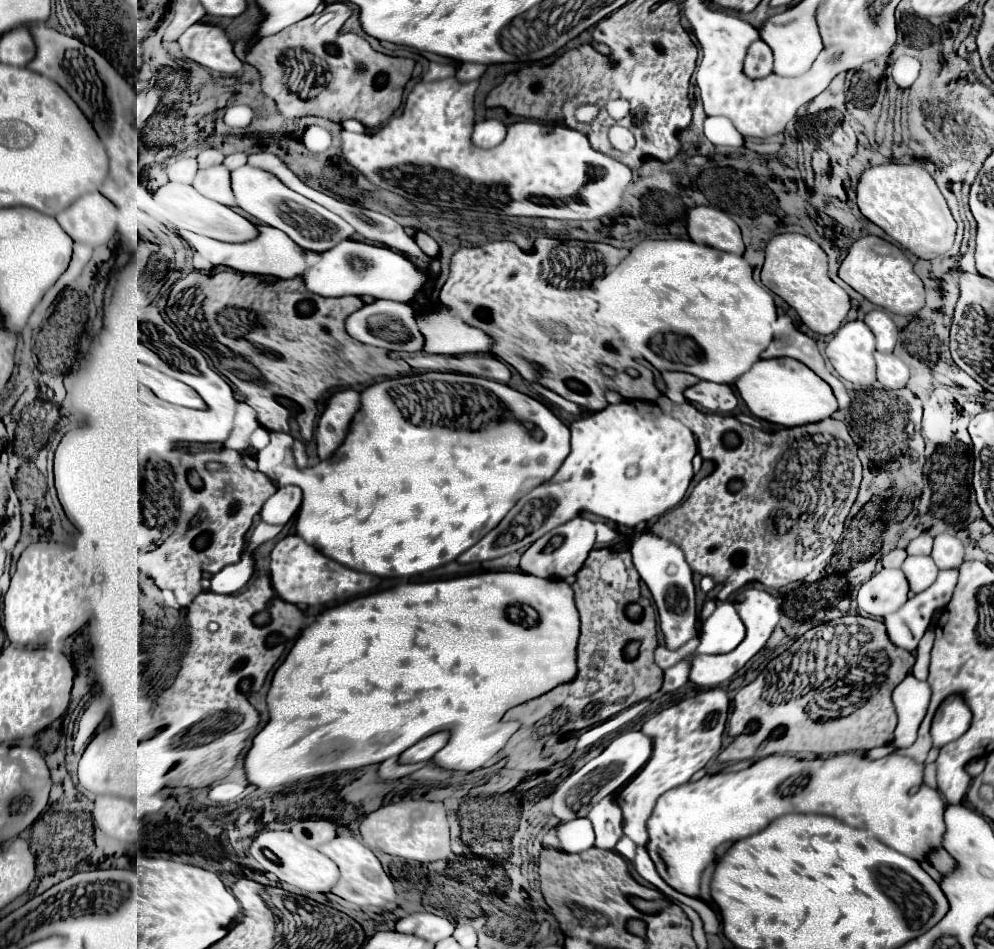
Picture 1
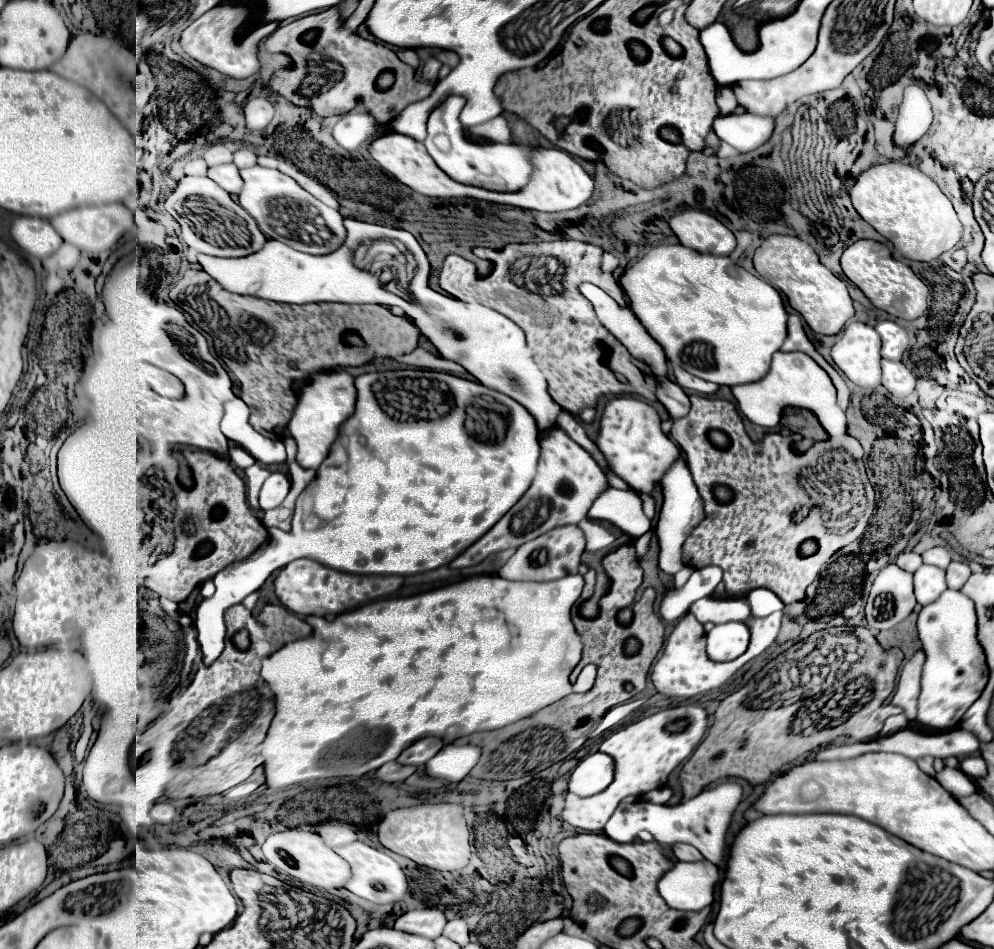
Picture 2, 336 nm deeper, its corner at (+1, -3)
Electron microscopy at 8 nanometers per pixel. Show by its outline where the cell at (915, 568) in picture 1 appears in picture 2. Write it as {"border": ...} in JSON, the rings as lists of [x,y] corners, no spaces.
{"border":[[[922,564],[914,572],[914,592],[916,592],[918,604],[926,606],[926,604],[934,602],[944,590],[946,590],[946,580],[944,580],[942,568]]]}

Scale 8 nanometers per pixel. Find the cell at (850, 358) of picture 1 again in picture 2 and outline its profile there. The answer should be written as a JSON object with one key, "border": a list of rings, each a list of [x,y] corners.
{"border":[[[850,322],[832,346],[832,360],[856,386],[880,386],[880,336],[862,322]]]}

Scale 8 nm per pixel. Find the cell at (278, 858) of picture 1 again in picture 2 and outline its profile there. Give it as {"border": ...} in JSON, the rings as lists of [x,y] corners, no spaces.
{"border":[[[284,830],[278,834],[268,836],[268,840],[262,844],[264,860],[272,864],[272,868],[280,874],[288,874],[302,882],[304,886],[316,888],[316,890],[332,890],[332,888],[342,888],[348,882],[350,876],[350,866],[344,858],[340,858],[334,850],[330,850],[322,838],[310,830]]]}

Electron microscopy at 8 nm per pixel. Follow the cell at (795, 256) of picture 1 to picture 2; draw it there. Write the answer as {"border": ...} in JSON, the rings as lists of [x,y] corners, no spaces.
{"border":[[[768,236],[756,248],[754,268],[768,284],[786,294],[788,304],[818,334],[838,334],[854,314],[846,282],[836,278],[818,260],[818,254],[812,250],[812,246],[796,236]]]}

